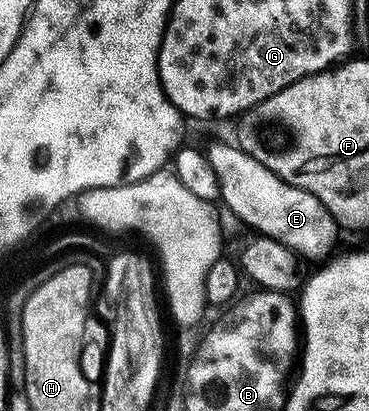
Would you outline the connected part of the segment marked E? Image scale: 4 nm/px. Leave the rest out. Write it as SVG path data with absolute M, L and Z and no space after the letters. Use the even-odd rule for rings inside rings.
M215 142L205 150L208 164L212 166L219 185L219 198L256 235L272 238L285 244L296 255L324 259L327 255L327 241L336 219L323 207L321 200L269 172L265 164L253 160L238 146L227 142Z

